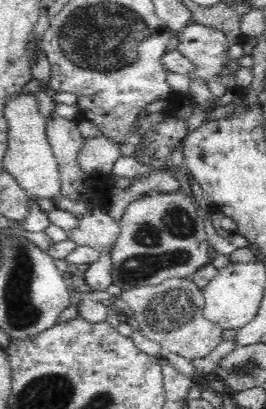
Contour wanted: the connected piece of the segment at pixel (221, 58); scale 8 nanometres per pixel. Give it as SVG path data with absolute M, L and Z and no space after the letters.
M195 23L185 26L179 33L177 50L194 64L188 81L203 78L208 85L213 78L221 77L229 61L229 46L227 36L219 29Z

